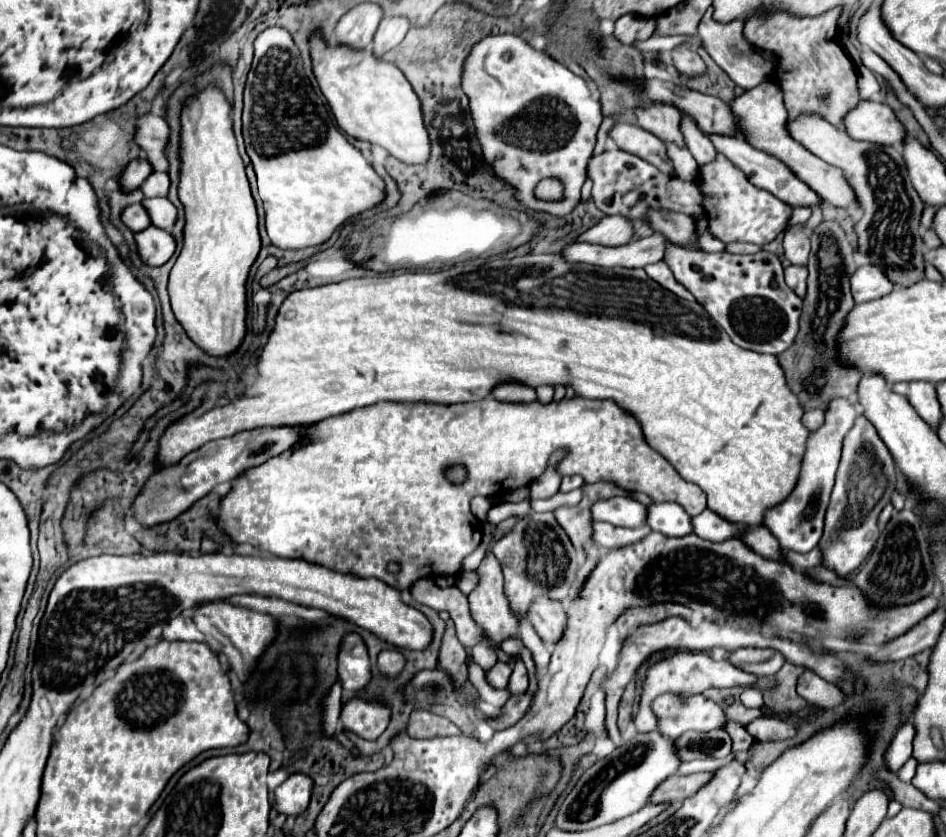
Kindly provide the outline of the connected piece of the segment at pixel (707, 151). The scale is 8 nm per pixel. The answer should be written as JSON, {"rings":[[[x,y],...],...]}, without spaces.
{"rings":[[[683,117],[681,125],[683,125],[683,135],[687,141],[687,147],[689,147],[691,155],[695,157],[697,165],[711,163],[711,159],[715,159],[715,155],[717,155],[713,143],[703,135],[703,131],[697,127],[697,123],[693,123],[693,119]]]}

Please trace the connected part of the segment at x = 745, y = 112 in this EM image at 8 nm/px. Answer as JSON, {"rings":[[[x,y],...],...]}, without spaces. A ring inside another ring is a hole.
{"rings":[[[765,81],[749,91],[745,91],[743,95],[739,95],[737,99],[733,99],[729,103],[731,113],[735,115],[735,129],[737,129],[737,137],[745,139],[749,145],[753,145],[759,151],[765,151],[773,157],[777,157],[779,161],[783,161],[803,183],[807,183],[823,201],[837,205],[837,207],[847,207],[849,203],[855,203],[855,195],[853,189],[847,185],[847,181],[843,179],[841,171],[823,163],[821,159],[817,159],[813,153],[809,153],[801,143],[797,143],[791,133],[787,131],[787,111],[783,107],[783,95],[781,89],[777,87],[775,81]]]}

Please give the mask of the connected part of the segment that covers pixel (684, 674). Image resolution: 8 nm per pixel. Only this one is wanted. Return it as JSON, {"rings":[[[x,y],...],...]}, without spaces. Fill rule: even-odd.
{"rings":[[[679,651],[671,657],[661,659],[659,663],[651,665],[647,669],[645,675],[645,685],[643,685],[643,695],[641,695],[641,705],[639,705],[639,713],[635,715],[635,725],[641,733],[647,731],[655,731],[659,727],[659,719],[657,715],[651,711],[651,703],[655,701],[655,697],[663,695],[663,693],[673,693],[679,695],[683,699],[689,699],[693,693],[703,693],[705,689],[711,687],[719,687],[719,689],[727,689],[727,687],[747,687],[753,685],[757,681],[755,675],[747,675],[745,671],[739,671],[739,667],[731,665],[729,661],[713,661],[709,659],[705,653],[691,653],[691,651]]]}

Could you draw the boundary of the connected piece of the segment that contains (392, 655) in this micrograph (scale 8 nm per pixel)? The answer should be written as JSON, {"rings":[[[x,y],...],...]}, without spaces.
{"rings":[[[383,651],[383,653],[379,655],[377,665],[379,665],[379,669],[381,669],[383,675],[391,677],[391,675],[397,675],[397,673],[403,669],[405,659],[403,659],[403,655],[401,655],[399,651]]]}

